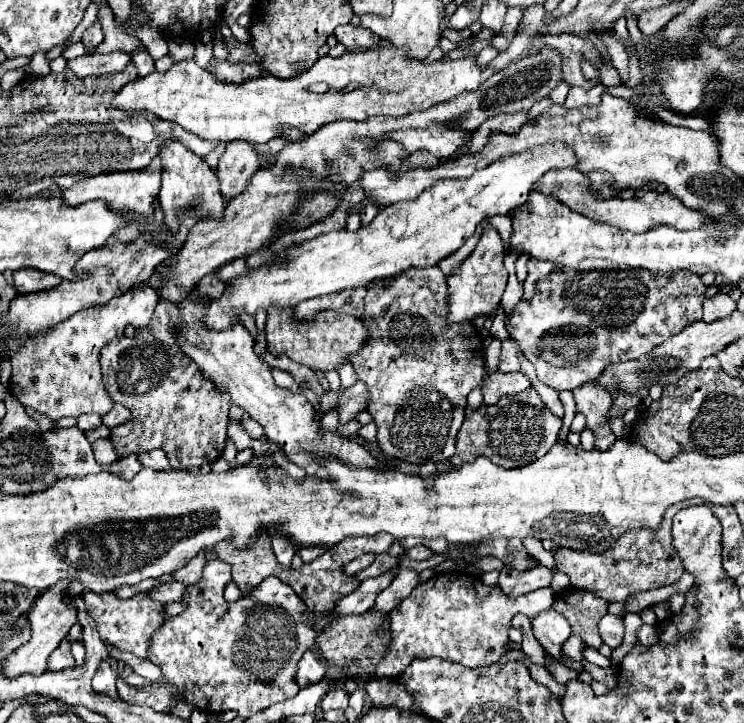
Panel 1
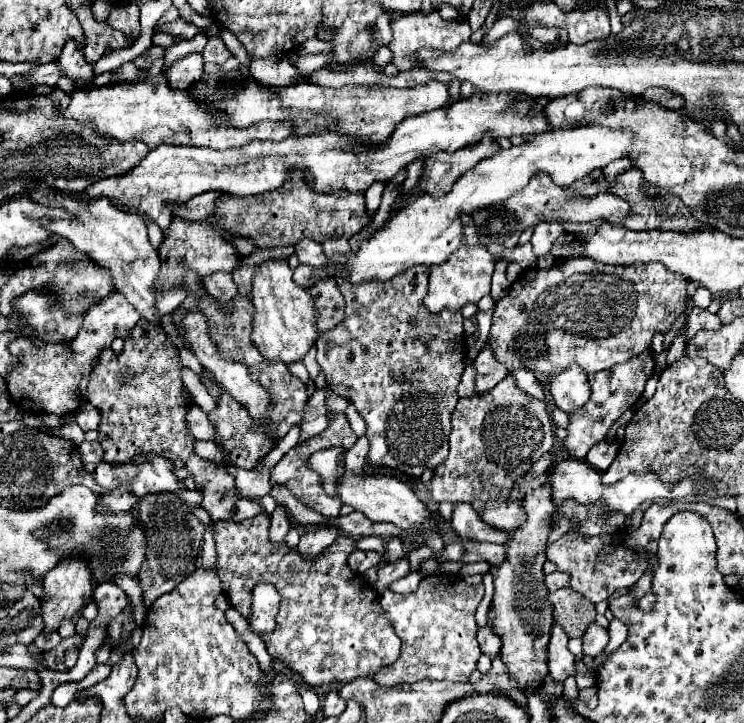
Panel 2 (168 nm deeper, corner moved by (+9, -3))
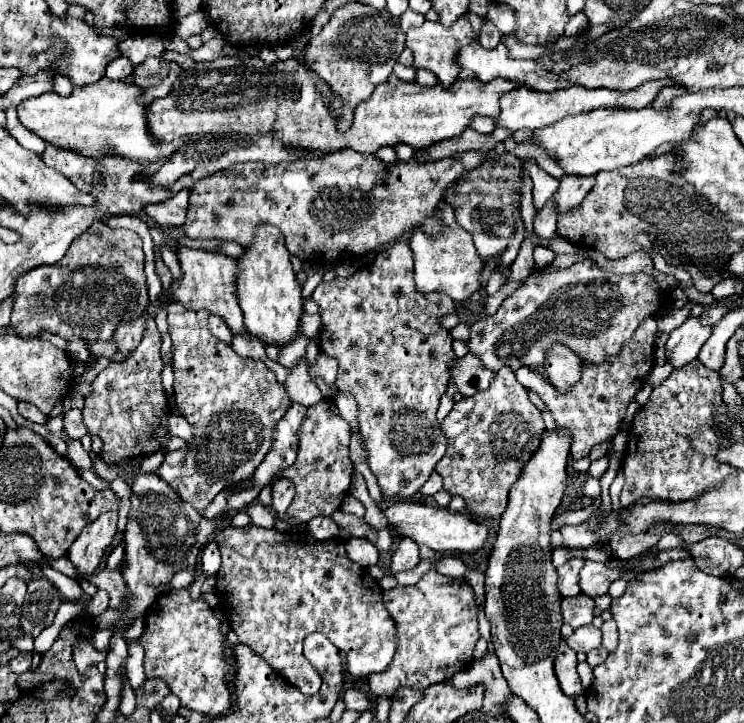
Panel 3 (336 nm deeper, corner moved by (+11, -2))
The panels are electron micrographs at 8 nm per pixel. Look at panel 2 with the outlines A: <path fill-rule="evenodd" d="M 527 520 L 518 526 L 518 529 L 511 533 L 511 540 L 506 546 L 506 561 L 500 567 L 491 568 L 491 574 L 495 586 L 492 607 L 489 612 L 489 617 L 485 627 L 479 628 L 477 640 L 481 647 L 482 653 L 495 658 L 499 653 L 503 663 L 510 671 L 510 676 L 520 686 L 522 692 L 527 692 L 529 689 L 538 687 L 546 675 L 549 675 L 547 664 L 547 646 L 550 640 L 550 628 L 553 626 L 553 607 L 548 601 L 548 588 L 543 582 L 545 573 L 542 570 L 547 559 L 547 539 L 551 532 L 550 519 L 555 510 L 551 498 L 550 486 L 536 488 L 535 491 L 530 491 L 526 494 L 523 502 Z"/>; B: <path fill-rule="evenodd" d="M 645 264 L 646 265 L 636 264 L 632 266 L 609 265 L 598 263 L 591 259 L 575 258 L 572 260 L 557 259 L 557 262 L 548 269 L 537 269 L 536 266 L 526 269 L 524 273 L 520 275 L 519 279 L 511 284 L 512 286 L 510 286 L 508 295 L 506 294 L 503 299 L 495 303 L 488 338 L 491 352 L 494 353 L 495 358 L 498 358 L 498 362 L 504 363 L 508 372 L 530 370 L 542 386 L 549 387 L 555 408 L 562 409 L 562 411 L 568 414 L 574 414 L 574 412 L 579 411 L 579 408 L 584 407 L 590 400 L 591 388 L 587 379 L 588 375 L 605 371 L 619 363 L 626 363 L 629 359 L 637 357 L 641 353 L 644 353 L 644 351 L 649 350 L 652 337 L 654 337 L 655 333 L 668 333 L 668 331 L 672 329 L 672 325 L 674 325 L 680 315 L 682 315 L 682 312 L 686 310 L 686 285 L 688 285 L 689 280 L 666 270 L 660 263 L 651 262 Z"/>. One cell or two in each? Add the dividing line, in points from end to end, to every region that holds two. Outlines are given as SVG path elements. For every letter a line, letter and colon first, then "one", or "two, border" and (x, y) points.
A: two, border (490, 615), (492, 629), (501, 639), (500, 652)
B: two, border (587, 375), (575, 364), (572, 364), (559, 372), (550, 381), (549, 386)

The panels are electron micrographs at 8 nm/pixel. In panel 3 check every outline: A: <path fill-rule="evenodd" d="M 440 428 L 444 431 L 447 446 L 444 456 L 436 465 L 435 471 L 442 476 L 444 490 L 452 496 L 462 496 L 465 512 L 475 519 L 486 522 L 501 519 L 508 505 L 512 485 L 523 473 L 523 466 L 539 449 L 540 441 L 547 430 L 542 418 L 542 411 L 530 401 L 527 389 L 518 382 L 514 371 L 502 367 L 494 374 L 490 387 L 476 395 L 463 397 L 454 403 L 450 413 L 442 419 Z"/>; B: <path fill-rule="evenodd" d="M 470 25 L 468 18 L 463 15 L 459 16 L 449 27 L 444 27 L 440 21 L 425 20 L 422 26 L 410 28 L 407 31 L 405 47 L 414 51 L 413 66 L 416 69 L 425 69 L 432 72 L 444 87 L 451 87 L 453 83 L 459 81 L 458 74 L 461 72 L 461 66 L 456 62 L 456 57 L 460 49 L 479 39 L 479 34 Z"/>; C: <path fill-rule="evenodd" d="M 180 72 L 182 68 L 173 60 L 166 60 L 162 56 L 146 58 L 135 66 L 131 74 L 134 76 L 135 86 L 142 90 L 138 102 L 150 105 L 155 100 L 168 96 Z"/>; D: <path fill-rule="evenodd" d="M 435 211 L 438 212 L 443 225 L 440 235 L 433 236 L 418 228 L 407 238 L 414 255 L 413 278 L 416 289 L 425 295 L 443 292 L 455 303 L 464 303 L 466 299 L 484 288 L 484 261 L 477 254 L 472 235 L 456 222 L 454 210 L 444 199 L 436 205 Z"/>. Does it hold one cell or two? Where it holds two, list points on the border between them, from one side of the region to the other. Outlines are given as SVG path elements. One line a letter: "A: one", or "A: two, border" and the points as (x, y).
A: one
B: one
C: one
D: one

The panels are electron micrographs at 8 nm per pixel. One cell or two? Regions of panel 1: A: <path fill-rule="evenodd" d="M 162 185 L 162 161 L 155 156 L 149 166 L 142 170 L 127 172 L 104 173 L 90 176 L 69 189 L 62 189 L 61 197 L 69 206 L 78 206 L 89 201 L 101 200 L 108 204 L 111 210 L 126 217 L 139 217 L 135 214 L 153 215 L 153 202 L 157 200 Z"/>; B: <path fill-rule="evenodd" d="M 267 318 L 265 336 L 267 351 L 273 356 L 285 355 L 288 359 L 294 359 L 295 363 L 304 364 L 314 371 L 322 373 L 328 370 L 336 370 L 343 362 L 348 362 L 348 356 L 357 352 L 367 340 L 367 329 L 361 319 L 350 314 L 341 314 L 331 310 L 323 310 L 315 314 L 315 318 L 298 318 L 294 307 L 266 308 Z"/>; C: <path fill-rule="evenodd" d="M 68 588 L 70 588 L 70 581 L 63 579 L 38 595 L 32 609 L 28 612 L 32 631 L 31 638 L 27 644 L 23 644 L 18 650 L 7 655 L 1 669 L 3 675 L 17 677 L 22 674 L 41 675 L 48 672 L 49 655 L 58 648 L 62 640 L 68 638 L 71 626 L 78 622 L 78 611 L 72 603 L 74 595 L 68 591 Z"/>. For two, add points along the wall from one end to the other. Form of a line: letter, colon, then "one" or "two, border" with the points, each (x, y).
A: one
B: one
C: one

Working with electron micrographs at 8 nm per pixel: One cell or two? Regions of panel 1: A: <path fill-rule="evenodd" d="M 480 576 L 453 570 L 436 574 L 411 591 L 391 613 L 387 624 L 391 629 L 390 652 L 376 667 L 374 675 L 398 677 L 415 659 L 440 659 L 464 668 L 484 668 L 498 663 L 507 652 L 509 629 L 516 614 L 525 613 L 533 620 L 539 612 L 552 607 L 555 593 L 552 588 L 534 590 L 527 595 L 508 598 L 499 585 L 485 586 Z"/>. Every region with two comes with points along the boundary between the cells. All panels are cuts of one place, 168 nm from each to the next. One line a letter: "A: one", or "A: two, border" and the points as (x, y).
A: one

